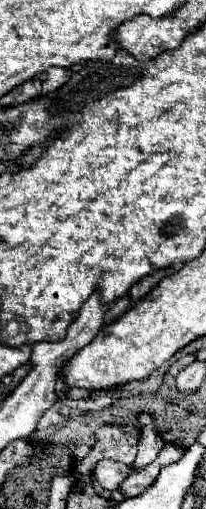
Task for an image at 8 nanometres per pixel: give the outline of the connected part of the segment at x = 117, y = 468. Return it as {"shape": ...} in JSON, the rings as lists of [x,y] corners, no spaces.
{"shape":[[[100,460],[94,468],[94,478],[96,482],[112,492],[112,490],[118,490],[118,486],[124,482],[124,478],[130,474],[130,466],[126,464],[120,464],[120,462],[114,462],[114,460]]]}

